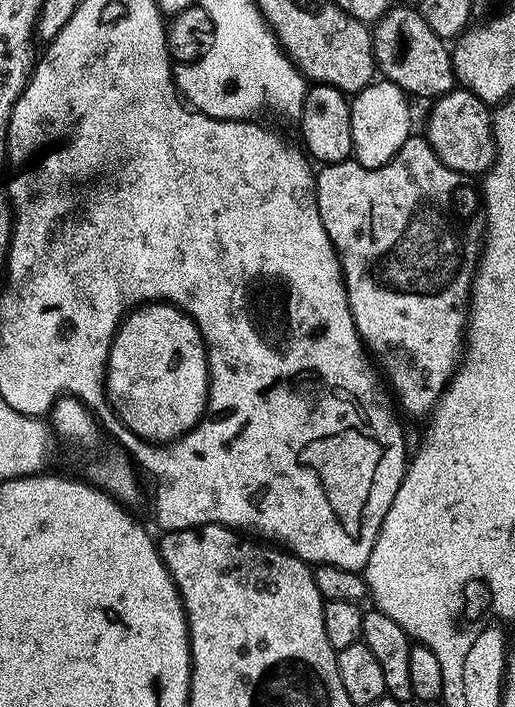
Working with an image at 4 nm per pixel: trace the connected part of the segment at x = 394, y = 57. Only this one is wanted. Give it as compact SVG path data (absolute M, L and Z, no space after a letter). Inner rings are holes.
M396 5L391 7L375 23L372 33L373 52L379 73L404 92L432 100L451 92L455 87L451 49L430 30L419 9Z

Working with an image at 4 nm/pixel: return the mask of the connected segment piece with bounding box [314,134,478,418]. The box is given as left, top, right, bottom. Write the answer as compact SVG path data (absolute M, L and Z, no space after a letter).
M409 135L406 143L396 152L396 156L378 169L366 169L355 162L323 165L319 169L321 172L317 171L314 176L316 181L314 203L317 217L322 226L326 226L326 234L334 246L336 257L340 259L340 273L344 276L344 289L348 295L350 314L357 334L363 340L365 349L374 357L379 371L386 377L387 387L400 395L399 407L401 409L404 407L412 416L424 418L439 402L444 387L448 385L452 373L456 371L462 359L462 337L466 332L466 313L470 307L472 278L478 268L452 268L452 264L444 264L444 260L452 256L452 220L448 220L448 216L428 216L428 212L448 212L448 192L456 188L456 172L454 170L444 172L443 162L438 158L438 154L434 154L427 139L423 135L416 135Z

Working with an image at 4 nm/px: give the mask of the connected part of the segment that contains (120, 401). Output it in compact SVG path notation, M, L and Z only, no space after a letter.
M151 301L121 321L108 351L104 390L124 427L143 440L171 443L204 416L208 404L208 352L200 328L175 304Z

